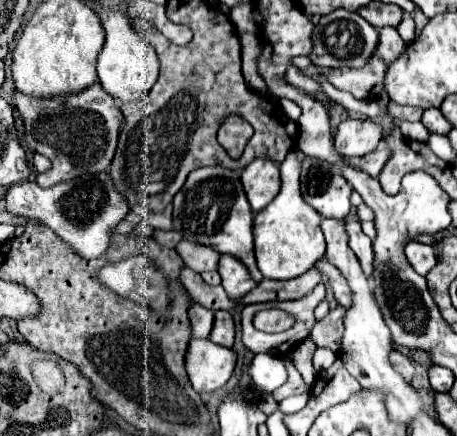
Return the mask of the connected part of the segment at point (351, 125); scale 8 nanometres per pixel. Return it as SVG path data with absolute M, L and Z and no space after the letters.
M344 120L336 132L336 148L342 156L364 156L374 152L384 138L382 126L372 120Z

